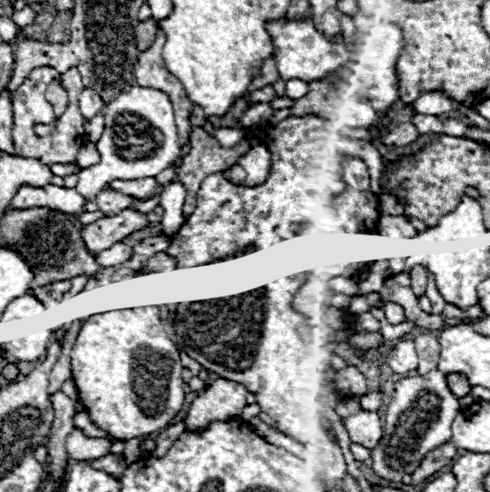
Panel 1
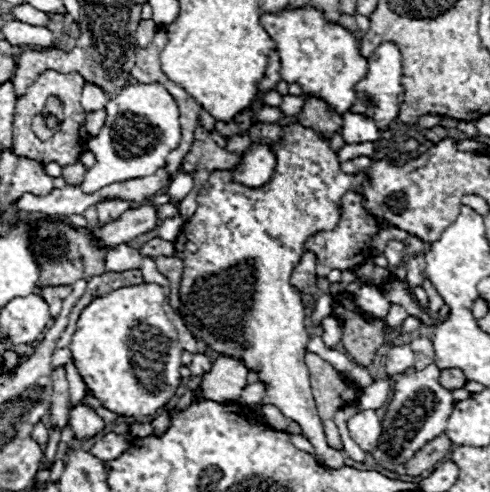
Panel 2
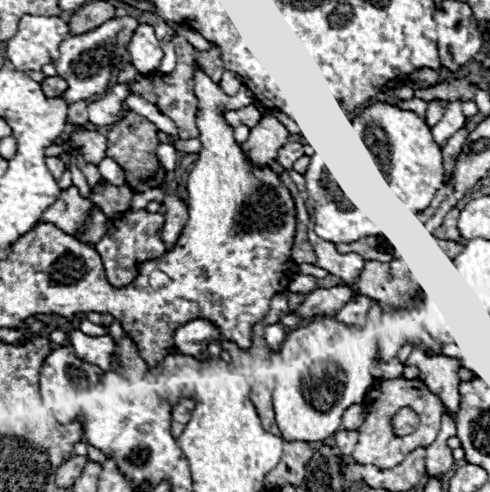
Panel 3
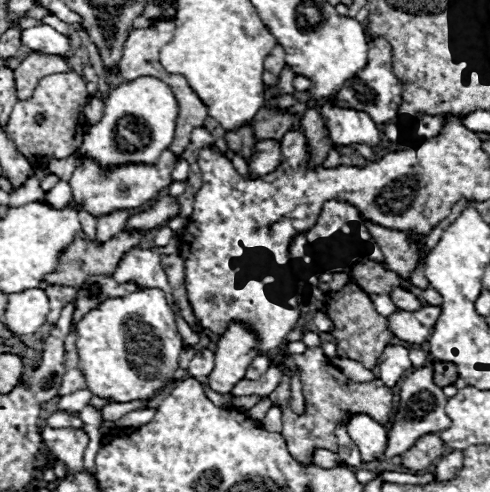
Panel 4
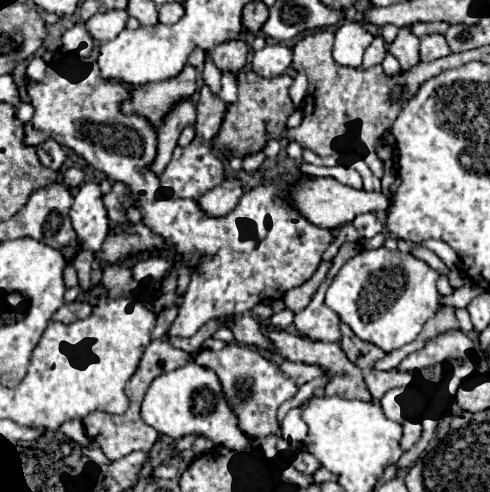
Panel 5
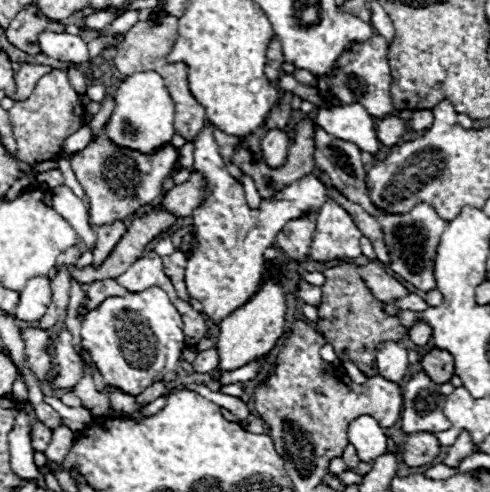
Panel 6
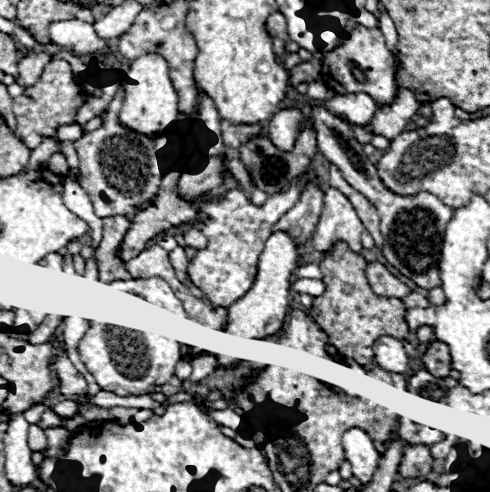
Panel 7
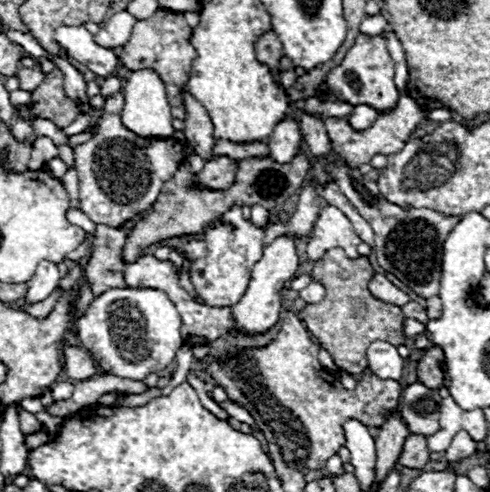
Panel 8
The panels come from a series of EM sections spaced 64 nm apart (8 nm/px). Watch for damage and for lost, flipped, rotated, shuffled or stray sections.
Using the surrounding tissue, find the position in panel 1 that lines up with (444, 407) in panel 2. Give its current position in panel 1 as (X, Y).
(447, 413)

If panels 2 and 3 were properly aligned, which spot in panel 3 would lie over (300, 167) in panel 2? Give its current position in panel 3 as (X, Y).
(152, 324)

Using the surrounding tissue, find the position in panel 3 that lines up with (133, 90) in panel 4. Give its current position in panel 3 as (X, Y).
(308, 434)

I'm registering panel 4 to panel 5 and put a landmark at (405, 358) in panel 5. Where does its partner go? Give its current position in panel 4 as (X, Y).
(68, 329)

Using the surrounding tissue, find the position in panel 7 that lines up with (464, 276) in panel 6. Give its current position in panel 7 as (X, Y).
(465, 273)

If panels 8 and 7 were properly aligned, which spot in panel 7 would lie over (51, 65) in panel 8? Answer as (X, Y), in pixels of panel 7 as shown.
(51, 59)

